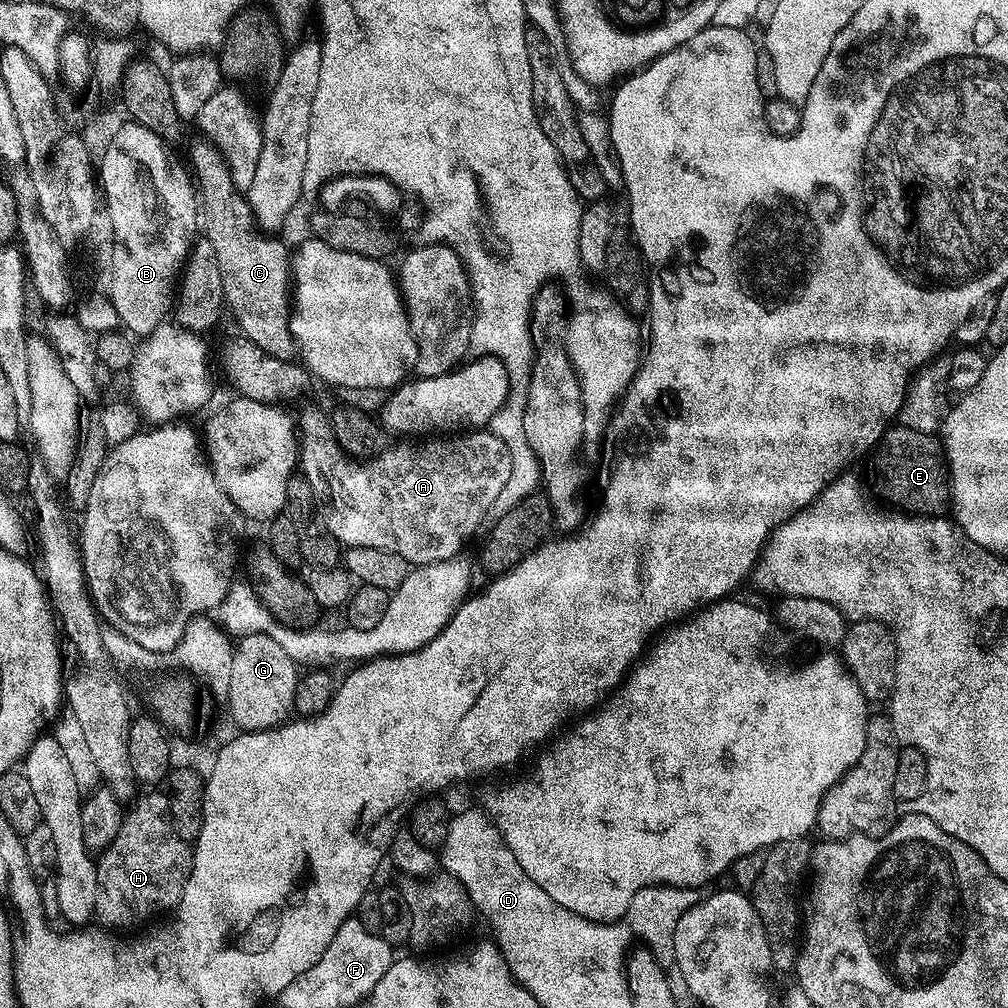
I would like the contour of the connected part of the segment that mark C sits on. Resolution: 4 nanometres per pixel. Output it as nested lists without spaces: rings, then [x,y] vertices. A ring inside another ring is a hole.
[[[200,138],[193,146],[192,168],[198,185],[198,204],[202,209],[202,236],[210,242],[210,246],[214,246],[214,255],[218,257],[225,305],[229,309],[232,307],[232,312],[240,323],[239,331],[247,340],[254,342],[254,346],[261,348],[267,356],[291,361],[294,356],[294,341],[290,323],[290,248],[280,240],[272,240],[276,238],[256,227],[252,208],[233,183],[224,157],[207,139]]]

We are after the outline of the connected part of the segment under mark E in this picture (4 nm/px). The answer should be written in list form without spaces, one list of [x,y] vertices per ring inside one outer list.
[[[897,423],[895,426],[889,427],[884,433],[884,437],[880,439],[879,444],[874,449],[874,457],[876,456],[876,480],[880,483],[880,492],[888,500],[893,500],[897,509],[903,510],[909,514],[917,516],[944,516],[949,511],[952,502],[952,481],[948,471],[948,458],[944,454],[943,443],[933,433],[923,432],[922,430],[910,430],[905,424]]]

